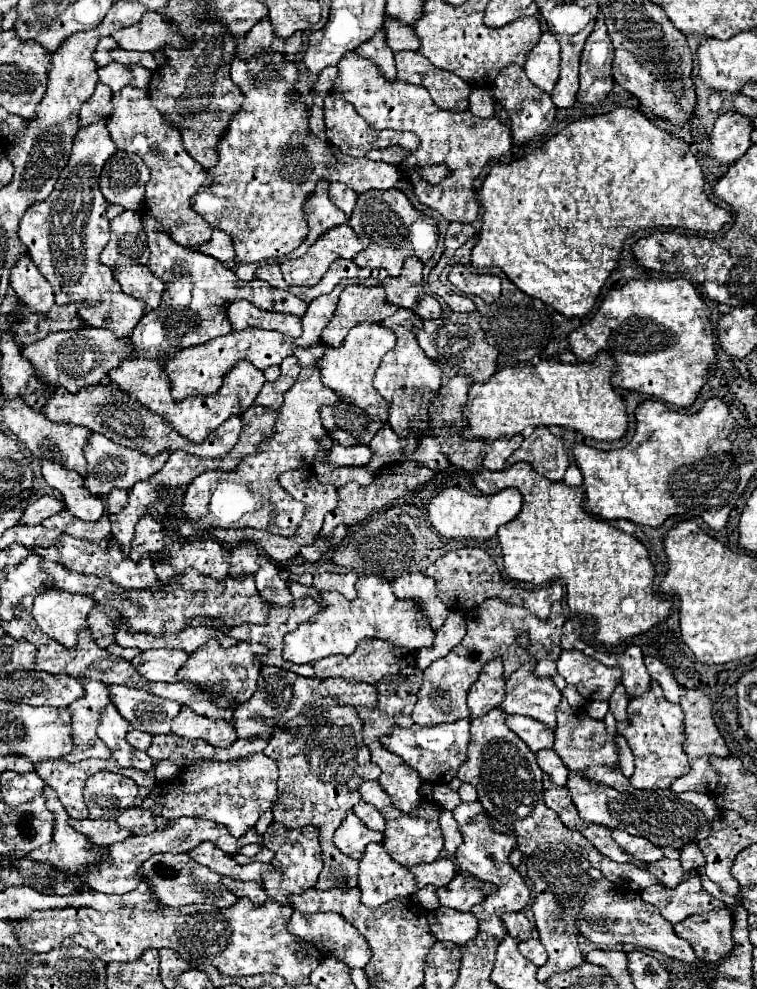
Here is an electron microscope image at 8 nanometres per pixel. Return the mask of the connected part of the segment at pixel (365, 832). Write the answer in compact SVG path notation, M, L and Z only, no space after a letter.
M348 811L344 821L340 823L340 827L336 829L334 833L334 843L336 847L350 855L352 859L360 859L362 857L362 851L366 849L368 843L374 843L374 841L382 841L382 833L376 833L376 831L370 831L356 815L354 811Z

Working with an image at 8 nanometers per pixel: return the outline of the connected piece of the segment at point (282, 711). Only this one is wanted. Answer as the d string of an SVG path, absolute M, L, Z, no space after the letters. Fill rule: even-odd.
M262 665L260 677L258 677L258 687L256 693L242 705L238 705L234 713L234 727L238 729L238 737L256 737L256 735L266 735L274 733L274 729L286 725L286 721L298 717L302 711L312 707L312 703L320 697L334 697L342 705L374 705L374 685L368 683L354 683L348 679L314 679L314 677L302 677L286 669L278 667L268 667ZM262 717L274 717L278 725L274 729L268 729L268 725L262 725Z

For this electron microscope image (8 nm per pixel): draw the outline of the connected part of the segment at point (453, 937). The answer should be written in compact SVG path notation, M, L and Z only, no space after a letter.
M438 907L426 913L430 931L438 941L452 941L456 945L464 945L478 933L478 921L474 921L474 915L468 911L456 911L450 907Z

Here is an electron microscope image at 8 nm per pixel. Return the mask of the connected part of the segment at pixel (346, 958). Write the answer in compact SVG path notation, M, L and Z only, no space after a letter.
M294 911L290 921L288 921L288 931L292 935L298 935L298 937L310 941L314 947L322 949L322 953L326 957L334 957L334 959L346 963L352 969L354 967L364 967L370 961L370 957L372 957L372 951L370 951L370 945L366 943L366 939L344 917L338 917L336 913L304 915L304 913Z

